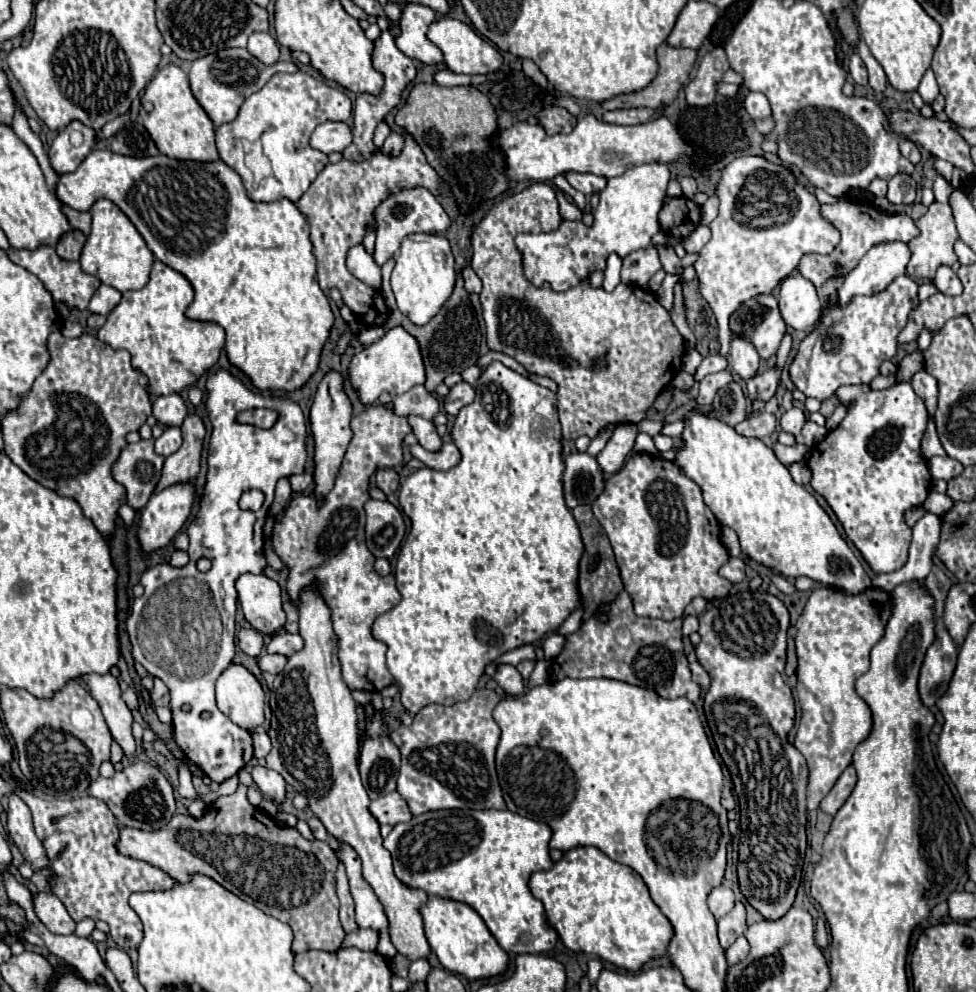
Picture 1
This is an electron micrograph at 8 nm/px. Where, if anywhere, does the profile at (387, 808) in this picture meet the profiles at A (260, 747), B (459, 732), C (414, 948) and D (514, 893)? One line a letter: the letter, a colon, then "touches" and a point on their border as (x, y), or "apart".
A: apart
B: touches (405, 802)
C: touches (371, 814)
D: touches (402, 822)

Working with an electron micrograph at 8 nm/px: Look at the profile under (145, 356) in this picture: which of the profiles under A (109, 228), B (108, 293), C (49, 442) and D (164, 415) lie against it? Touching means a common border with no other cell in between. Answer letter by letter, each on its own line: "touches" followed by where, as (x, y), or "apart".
A: touches (145, 284)
B: touches (116, 305)
C: touches (130, 361)
D: touches (167, 394)

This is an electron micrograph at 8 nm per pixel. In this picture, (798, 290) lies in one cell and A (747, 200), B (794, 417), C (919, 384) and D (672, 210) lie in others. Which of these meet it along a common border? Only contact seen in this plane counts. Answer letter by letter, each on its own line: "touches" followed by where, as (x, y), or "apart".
A: touches (785, 277)
B: apart
C: apart
D: apart

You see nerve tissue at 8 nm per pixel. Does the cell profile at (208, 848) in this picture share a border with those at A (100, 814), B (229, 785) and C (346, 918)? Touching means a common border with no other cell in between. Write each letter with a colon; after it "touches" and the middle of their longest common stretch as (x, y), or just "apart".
A: touches (143, 859)
B: touches (224, 795)
C: touches (338, 900)

